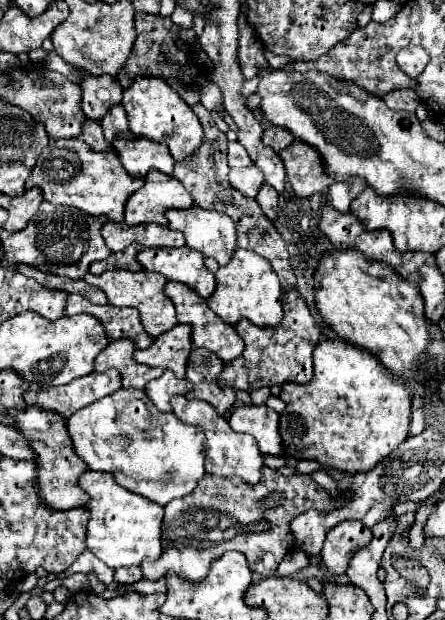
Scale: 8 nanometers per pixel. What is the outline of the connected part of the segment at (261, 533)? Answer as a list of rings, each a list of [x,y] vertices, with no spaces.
[[[264,466],[258,484],[244,484],[238,476],[204,476],[188,496],[164,506],[162,556],[140,564],[142,576],[158,580],[174,570],[178,576],[196,582],[206,578],[212,560],[230,550],[244,552],[250,570],[262,578],[274,576],[280,560],[294,548],[290,522],[306,510],[330,512],[332,508],[334,500],[308,474],[284,476]]]

